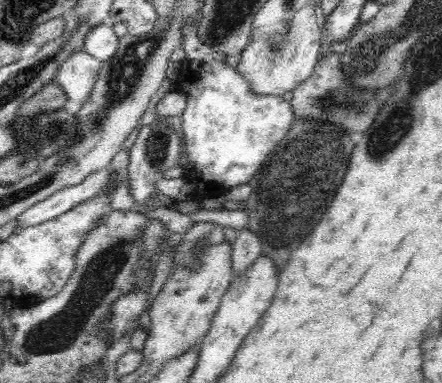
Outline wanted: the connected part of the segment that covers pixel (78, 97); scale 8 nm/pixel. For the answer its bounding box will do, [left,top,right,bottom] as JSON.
[54,49,102,115]

